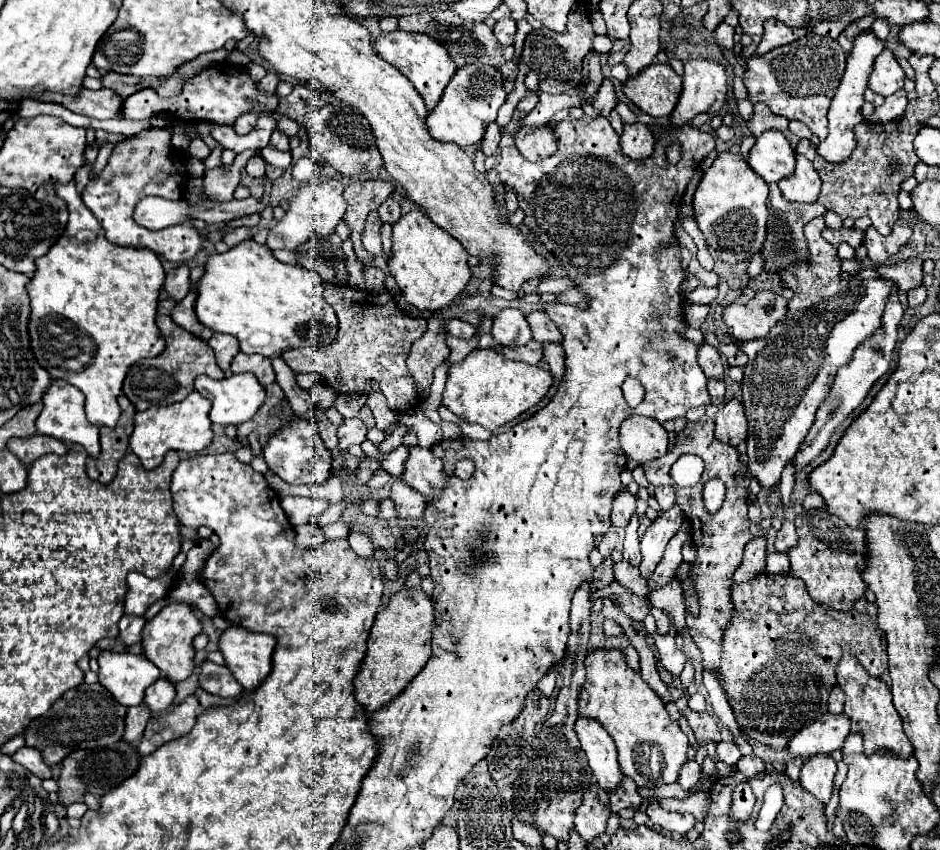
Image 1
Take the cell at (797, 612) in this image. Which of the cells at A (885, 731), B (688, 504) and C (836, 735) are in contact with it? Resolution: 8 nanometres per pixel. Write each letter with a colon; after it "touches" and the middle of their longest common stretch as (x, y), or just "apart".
A: touches (858, 661)
B: touches (726, 628)
C: touches (804, 725)

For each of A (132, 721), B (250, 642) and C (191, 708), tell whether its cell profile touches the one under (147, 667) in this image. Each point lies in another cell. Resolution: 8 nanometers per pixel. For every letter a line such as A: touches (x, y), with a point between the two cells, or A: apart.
A: touches (134, 705)
B: apart
C: apart

